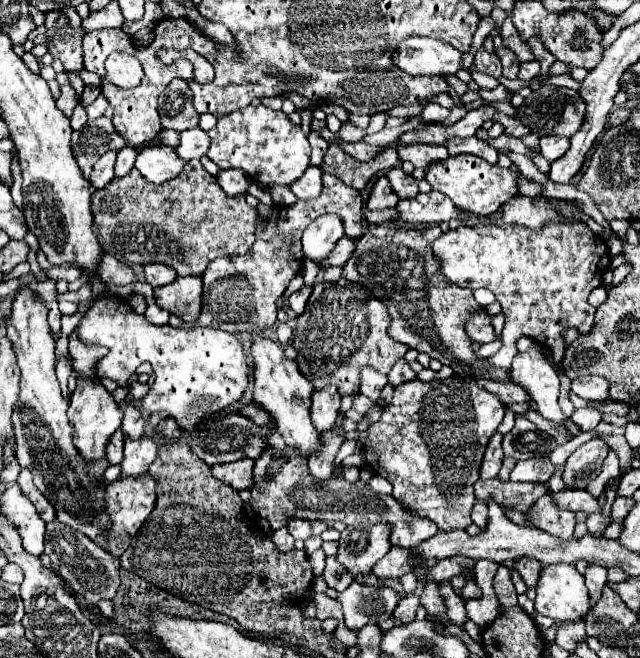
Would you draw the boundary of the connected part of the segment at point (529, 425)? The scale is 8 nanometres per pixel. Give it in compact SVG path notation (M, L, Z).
M523 416L515 418L515 426L503 438L503 452L515 460L527 458L545 458L555 450L557 442L553 436L535 428L533 422L525 420Z

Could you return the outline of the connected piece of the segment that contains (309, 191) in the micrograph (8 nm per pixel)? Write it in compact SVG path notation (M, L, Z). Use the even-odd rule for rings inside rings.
M309 166L299 180L295 180L289 188L299 200L313 200L321 194L323 182L321 182L321 168L319 166Z

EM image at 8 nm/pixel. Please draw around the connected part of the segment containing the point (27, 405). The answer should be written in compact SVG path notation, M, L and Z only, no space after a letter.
M21 284L13 298L11 316L7 318L7 338L13 344L13 352L21 370L19 404L13 408L17 462L31 470L35 486L55 506L57 518L63 524L87 534L93 542L103 546L103 530L109 526L109 518L105 514L105 500L99 484L109 462L105 460L101 466L85 470L81 454L77 454L77 448L71 442L71 424L67 420L69 404L61 396L55 374L55 340L47 324L47 306L39 300L37 292L29 288L29 284Z

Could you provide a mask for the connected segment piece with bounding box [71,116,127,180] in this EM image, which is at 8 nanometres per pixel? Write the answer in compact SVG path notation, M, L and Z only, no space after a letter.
M107 116L89 120L83 128L73 130L71 136L71 152L87 180L101 154L105 154L109 148L121 150L123 146L127 146L125 140L115 132L113 122Z

